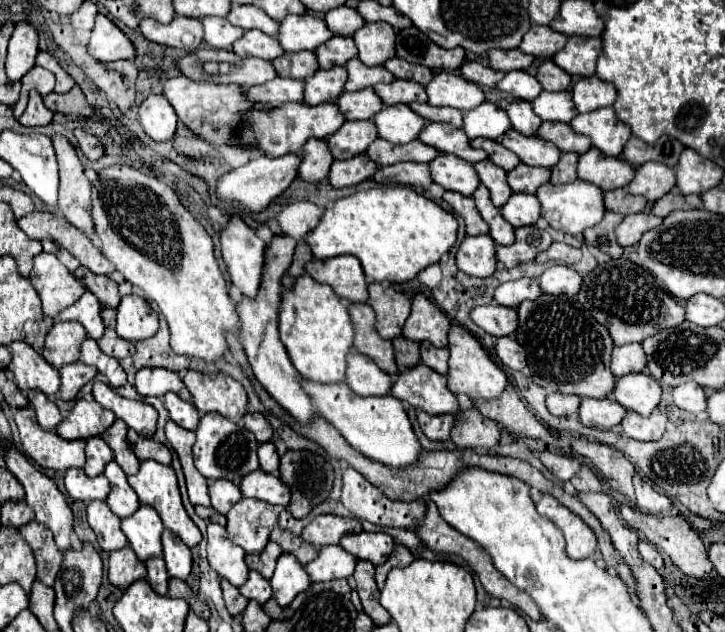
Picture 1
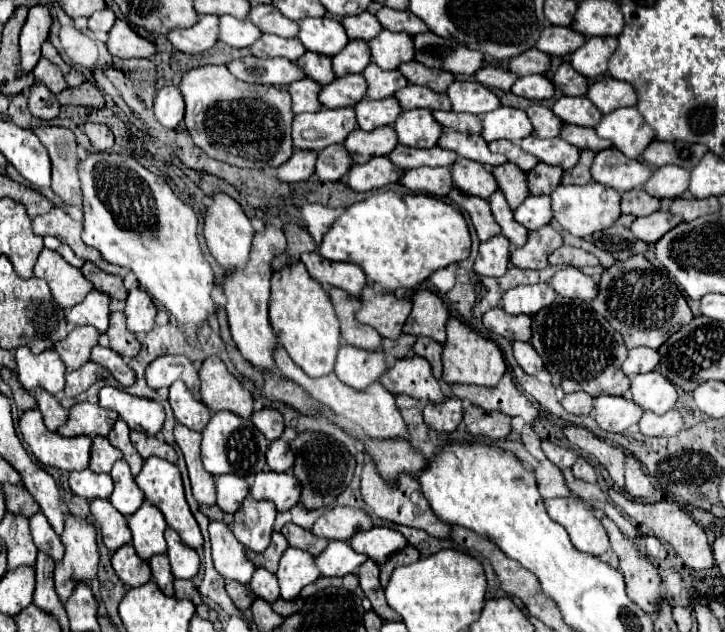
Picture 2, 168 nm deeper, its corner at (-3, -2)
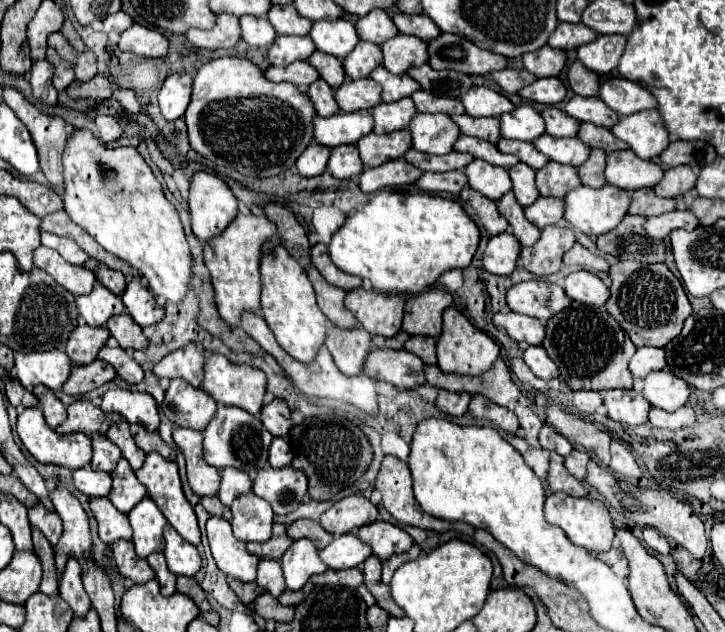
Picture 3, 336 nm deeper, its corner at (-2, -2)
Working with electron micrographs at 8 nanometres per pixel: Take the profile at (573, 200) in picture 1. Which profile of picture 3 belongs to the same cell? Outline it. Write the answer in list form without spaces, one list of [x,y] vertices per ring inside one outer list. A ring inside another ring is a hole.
[[[606,184],[604,188],[580,186],[568,192],[564,218],[588,236],[600,236],[614,230],[626,216],[630,192]]]

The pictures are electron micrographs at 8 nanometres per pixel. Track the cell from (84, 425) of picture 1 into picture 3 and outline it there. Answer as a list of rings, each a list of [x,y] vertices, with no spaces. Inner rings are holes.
[[[76,400],[68,406],[68,418],[64,424],[56,428],[58,434],[70,434],[70,432],[82,432],[82,434],[106,434],[108,428],[118,422],[118,414],[106,414],[98,406],[94,406],[90,400]]]

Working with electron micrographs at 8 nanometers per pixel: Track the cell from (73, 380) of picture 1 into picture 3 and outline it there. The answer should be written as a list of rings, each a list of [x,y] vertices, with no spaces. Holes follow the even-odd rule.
[[[94,360],[92,364],[74,366],[70,378],[64,384],[64,392],[72,394],[72,396],[82,396],[82,394],[114,380],[114,376],[116,376],[114,368],[104,360]]]

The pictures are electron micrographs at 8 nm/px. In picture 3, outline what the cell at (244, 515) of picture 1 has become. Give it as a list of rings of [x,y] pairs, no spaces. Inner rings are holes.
[[[254,492],[242,494],[232,502],[234,536],[244,542],[266,542],[272,534],[272,506]]]

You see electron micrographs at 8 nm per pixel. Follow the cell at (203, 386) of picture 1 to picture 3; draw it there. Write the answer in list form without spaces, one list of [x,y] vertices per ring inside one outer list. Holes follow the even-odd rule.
[[[212,354],[204,364],[204,382],[202,388],[216,400],[228,406],[244,408],[250,414],[260,414],[264,394],[266,394],[266,374],[258,368],[244,366],[244,364],[232,364],[226,356]]]

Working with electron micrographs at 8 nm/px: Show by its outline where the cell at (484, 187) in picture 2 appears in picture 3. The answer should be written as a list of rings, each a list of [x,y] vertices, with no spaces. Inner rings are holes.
[[[474,160],[472,164],[466,166],[466,176],[468,184],[488,196],[490,200],[498,200],[512,188],[512,180],[502,166],[488,164],[484,160]]]

